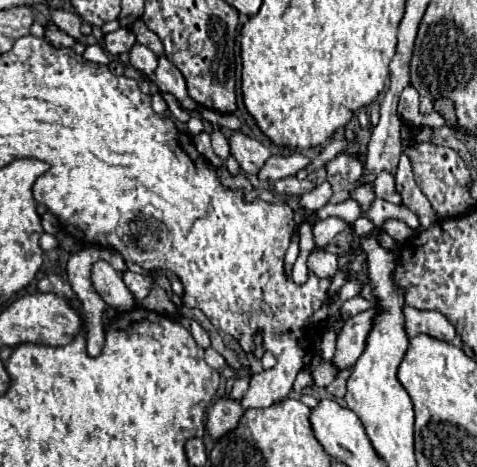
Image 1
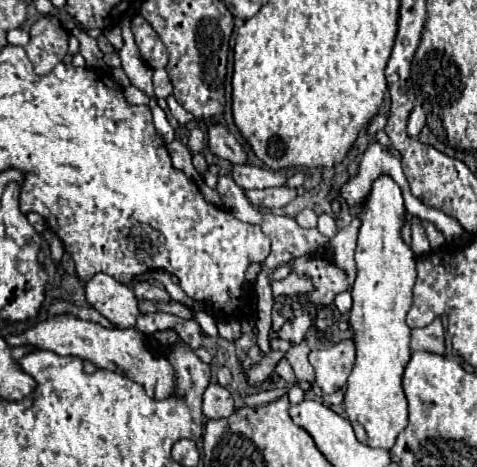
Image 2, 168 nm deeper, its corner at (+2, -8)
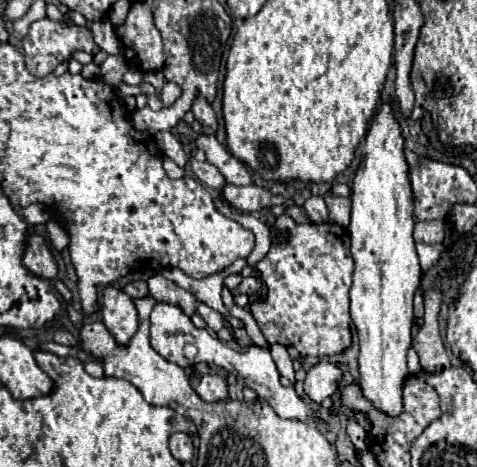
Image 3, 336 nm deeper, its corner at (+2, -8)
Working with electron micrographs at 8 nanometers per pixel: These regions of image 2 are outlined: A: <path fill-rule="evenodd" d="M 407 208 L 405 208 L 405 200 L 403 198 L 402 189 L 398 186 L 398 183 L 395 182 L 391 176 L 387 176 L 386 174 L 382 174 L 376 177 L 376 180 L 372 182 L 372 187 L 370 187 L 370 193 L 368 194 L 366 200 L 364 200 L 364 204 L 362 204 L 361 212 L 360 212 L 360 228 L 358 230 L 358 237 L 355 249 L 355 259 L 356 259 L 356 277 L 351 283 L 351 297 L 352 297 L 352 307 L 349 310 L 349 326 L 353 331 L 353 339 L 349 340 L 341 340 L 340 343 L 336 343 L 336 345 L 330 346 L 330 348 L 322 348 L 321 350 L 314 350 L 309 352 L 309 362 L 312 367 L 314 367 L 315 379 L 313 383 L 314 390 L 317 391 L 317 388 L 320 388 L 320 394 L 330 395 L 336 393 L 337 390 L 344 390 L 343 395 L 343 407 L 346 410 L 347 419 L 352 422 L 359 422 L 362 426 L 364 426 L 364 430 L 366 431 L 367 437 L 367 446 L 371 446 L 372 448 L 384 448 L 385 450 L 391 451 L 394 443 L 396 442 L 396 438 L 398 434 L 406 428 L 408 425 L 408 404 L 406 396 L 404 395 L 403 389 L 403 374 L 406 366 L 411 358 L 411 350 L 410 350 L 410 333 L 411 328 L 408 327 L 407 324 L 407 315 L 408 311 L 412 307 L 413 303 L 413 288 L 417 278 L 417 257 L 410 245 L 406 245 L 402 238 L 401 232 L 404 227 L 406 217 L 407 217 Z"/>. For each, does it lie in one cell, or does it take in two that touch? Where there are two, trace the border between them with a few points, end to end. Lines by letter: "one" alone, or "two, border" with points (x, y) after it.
A: two, border (353, 339), (354, 362), (344, 389)

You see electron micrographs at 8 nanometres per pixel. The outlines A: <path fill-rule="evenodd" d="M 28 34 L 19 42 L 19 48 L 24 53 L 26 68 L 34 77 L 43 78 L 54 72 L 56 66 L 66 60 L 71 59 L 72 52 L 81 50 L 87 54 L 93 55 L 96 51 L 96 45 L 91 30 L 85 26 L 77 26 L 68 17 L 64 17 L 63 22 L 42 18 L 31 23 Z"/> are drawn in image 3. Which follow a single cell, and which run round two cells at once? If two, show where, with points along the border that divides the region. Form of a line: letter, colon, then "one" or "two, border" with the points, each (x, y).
A: one

